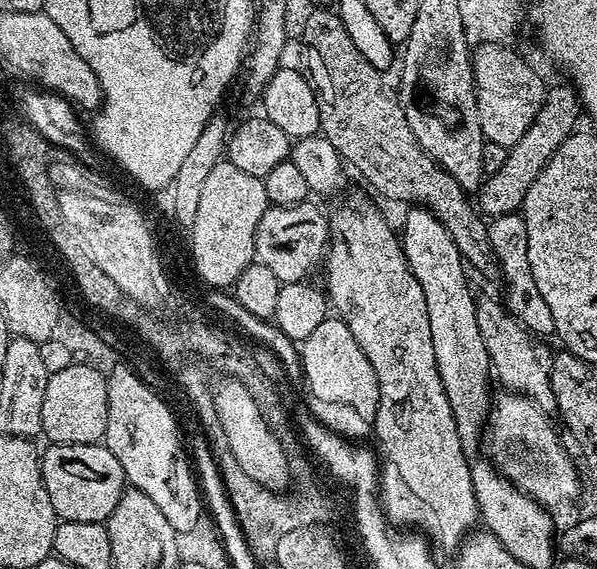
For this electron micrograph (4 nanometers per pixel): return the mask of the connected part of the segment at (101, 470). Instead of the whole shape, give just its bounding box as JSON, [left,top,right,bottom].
[39,443,125,523]

